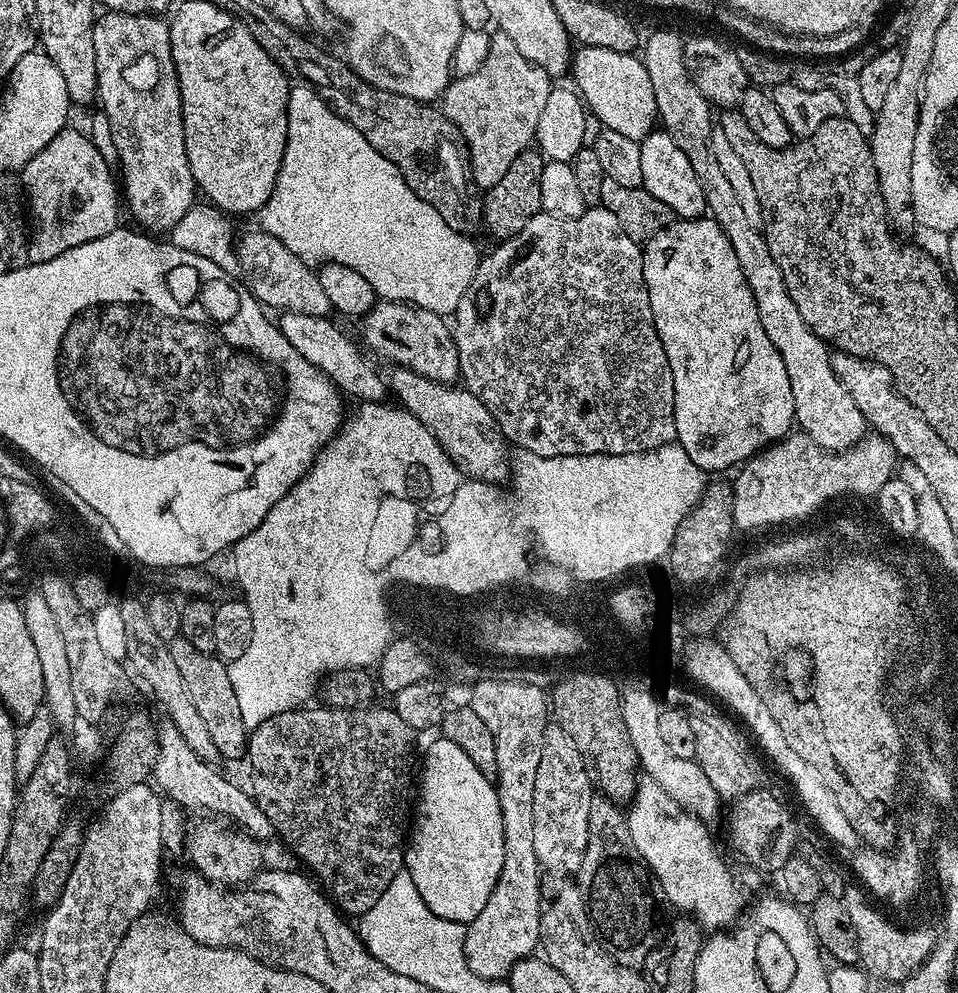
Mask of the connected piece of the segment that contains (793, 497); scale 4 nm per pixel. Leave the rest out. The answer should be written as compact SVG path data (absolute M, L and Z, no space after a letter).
M796 430L791 434L784 437L783 440L759 451L756 453L752 459L743 465L735 473L736 480L732 484L732 523L737 529L740 528L764 528L763 530L771 529L773 526L788 526L791 520L798 520L794 522L804 522L809 518L815 517L823 504L828 504L831 500L836 500L839 496L869 496L869 498L875 497L877 492L882 490L882 486L885 486L886 482L894 476L894 469L897 467L898 457L896 451L892 449L892 444L890 441L884 439L883 436L879 434L868 434L865 435L863 440L859 440L857 444L853 444L851 448L846 449L844 452L828 452L825 448L819 448L818 445L810 439L810 437L805 436L803 432Z

